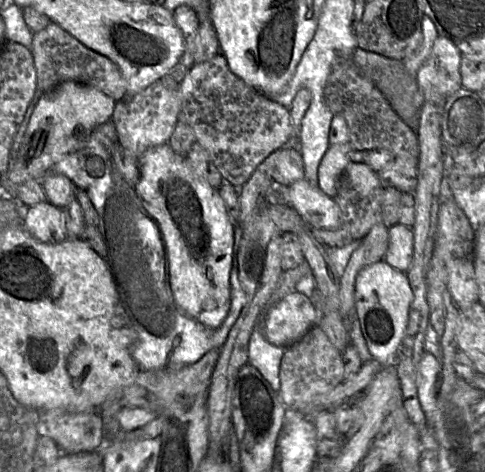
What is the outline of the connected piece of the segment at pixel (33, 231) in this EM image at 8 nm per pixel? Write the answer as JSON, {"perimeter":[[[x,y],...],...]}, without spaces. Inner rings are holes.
{"perimeter":[[[47,201],[21,207],[21,216],[26,230],[40,242],[57,244],[67,238],[62,209]]]}

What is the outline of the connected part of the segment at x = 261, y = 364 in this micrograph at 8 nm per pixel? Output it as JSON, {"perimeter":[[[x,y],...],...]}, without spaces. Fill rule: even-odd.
{"perimeter":[[[261,318],[256,329],[250,337],[248,345],[248,361],[255,366],[273,389],[280,389],[280,365],[284,346],[270,342],[260,329]]]}

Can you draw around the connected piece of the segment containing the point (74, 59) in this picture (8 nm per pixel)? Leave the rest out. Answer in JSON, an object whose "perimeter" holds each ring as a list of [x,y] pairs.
{"perimeter":[[[51,21],[46,28],[33,33],[31,54],[36,69],[36,91],[32,101],[65,81],[74,81],[100,90],[119,101],[126,97],[126,81],[119,67],[108,57],[86,47],[78,39]]]}

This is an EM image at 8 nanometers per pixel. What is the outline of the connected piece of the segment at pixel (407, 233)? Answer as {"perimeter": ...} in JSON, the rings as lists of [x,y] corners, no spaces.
{"perimeter":[[[395,224],[388,228],[388,247],[384,259],[394,268],[407,272],[414,252],[412,227]]]}

